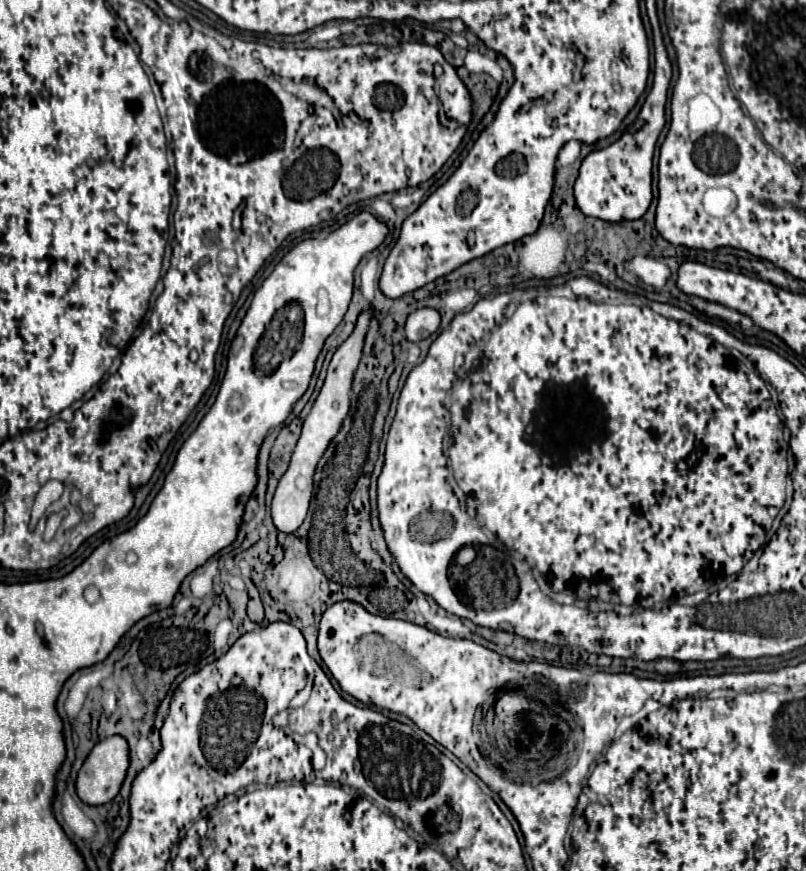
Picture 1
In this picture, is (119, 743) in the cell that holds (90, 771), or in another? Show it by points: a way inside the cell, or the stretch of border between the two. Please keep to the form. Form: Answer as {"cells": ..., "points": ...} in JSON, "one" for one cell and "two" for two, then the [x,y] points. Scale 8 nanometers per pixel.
{"cells":"one","points":[[101,752]]}

